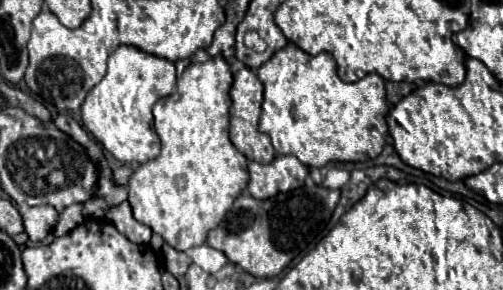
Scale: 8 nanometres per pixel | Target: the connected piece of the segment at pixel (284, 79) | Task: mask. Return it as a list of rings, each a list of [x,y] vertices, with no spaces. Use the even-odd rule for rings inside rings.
[[[289,43],[277,51],[257,71],[265,87],[259,131],[271,137],[279,155],[295,155],[307,167],[327,163],[359,163],[375,159],[387,143],[385,81],[371,73],[355,83],[345,83],[337,75],[335,59],[329,53],[305,55]]]

